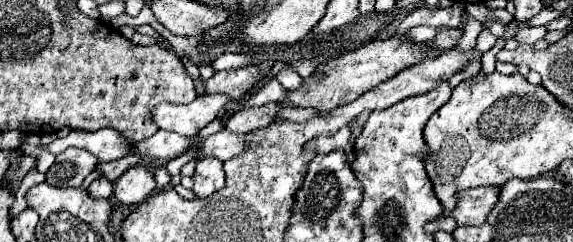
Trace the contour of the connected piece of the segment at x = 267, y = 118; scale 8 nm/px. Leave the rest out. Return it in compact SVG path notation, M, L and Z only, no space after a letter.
M266 104L260 108L248 108L248 110L238 110L234 116L228 118L226 128L230 132L238 132L238 134L246 134L246 132L254 132L258 128L264 128L268 124L274 122L276 112L282 106L278 104Z

